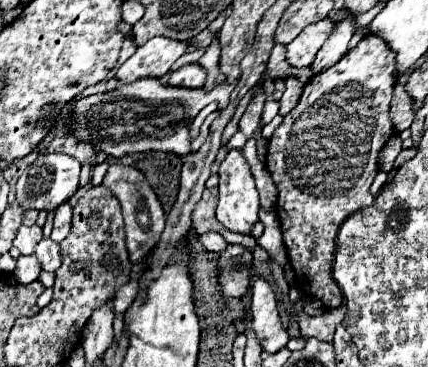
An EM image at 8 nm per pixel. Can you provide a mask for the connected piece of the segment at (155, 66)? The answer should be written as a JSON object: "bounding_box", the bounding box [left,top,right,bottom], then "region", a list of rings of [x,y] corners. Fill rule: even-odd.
{"bounding_box":[117,37,187,83],"region":[[[153,37],[117,69],[117,79],[121,83],[133,83],[145,77],[161,77],[187,51],[187,47],[187,41]]]}

